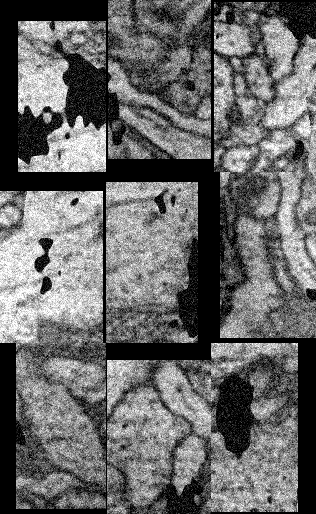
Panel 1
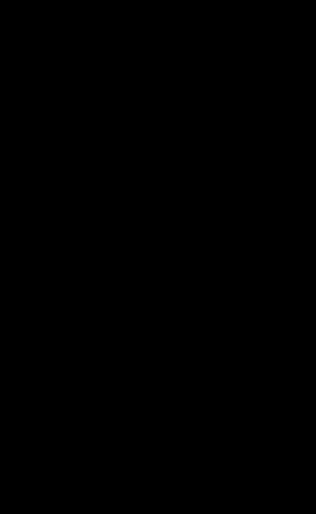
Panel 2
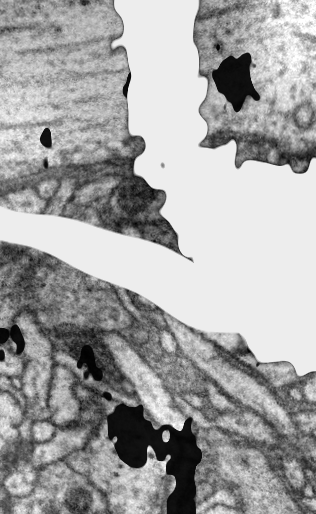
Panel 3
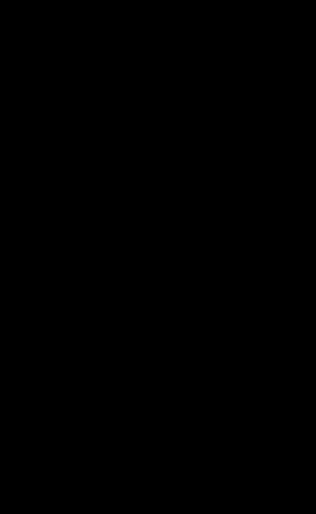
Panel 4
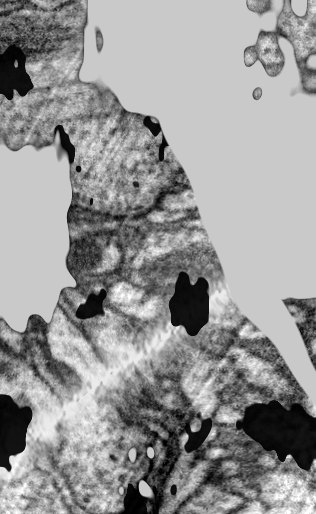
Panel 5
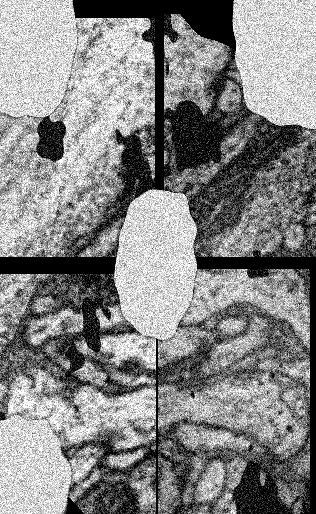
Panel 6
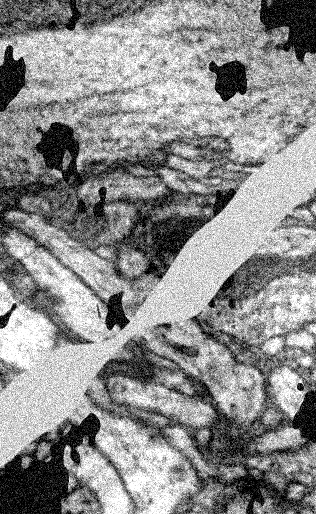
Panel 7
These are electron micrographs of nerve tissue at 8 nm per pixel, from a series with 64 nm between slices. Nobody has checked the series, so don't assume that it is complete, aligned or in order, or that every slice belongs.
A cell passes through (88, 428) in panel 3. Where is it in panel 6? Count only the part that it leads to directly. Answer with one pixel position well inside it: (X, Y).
(209, 487)

